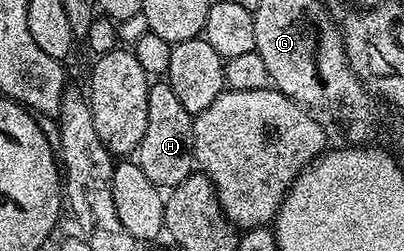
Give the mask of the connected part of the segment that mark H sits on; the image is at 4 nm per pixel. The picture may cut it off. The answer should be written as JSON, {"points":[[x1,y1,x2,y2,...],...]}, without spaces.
{"points":[[156,81,149,86,146,97,146,133,140,146,134,152,134,161,161,189,182,185,186,177,194,174,196,154,194,153,194,116,182,106,182,101,170,89,167,81]]}

